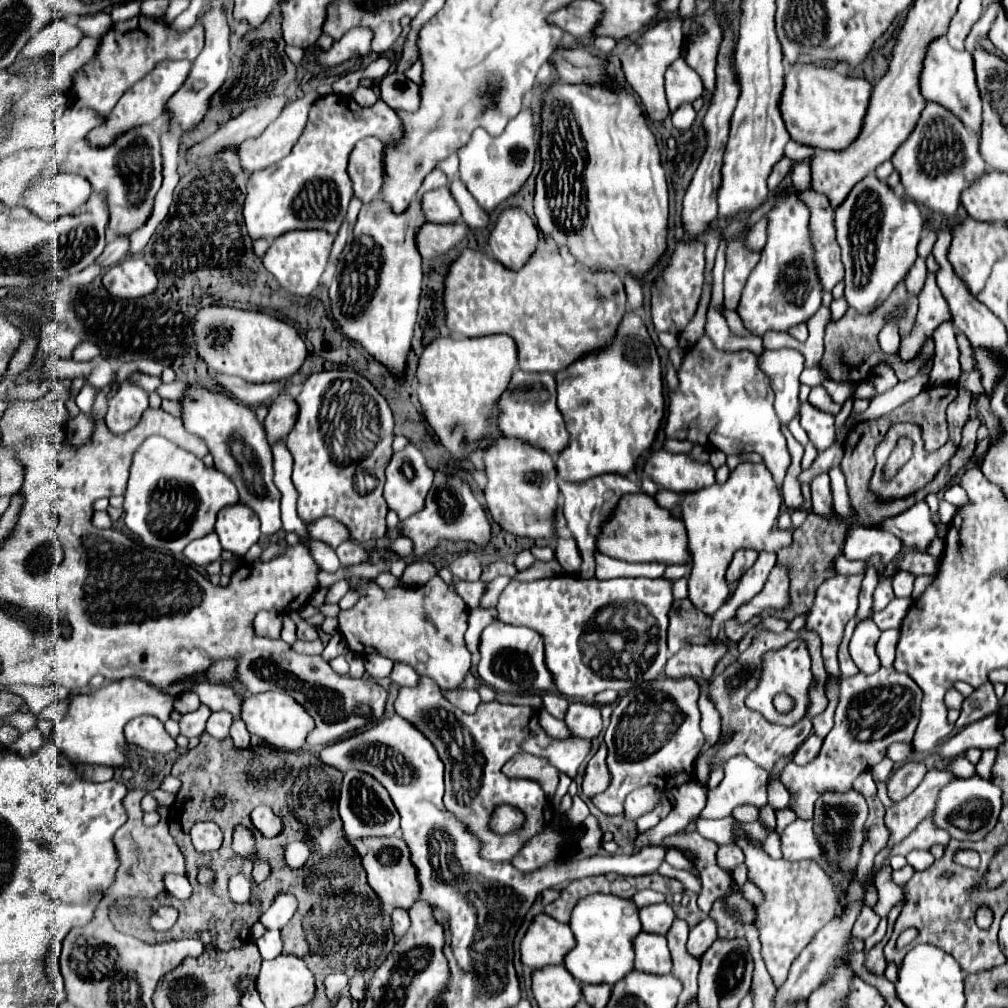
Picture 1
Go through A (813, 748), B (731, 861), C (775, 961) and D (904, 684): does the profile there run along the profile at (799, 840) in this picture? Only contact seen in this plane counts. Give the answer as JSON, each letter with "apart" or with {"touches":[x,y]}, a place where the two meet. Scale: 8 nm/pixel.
{"A":"apart","B":"apart","C":{"touches":[806,858]},"D":{"touches":[804,818]}}

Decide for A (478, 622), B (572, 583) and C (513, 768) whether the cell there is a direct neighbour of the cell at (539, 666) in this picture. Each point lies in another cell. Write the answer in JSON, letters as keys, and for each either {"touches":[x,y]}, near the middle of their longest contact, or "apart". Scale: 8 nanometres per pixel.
{"A":{"touches":[479,646]},"B":{"touches":[542,642]},"C":"apart"}

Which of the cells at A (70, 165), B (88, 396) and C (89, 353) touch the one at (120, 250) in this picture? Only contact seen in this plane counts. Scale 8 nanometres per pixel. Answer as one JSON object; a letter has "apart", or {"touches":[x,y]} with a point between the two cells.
{"A":{"touches":[120,235]},"B":"apart","C":"apart"}

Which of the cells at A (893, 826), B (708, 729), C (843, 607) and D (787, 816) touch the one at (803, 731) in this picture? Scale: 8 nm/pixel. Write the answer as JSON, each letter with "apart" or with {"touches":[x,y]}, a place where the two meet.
{"A":"apart","B":{"touches":[714,705]},"C":{"touches":[821,647]},"D":"apart"}

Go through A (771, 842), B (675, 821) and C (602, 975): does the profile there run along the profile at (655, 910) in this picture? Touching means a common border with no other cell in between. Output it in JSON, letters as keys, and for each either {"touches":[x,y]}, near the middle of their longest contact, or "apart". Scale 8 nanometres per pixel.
{"A":"apart","B":"apart","C":{"touches":[640,920]}}

